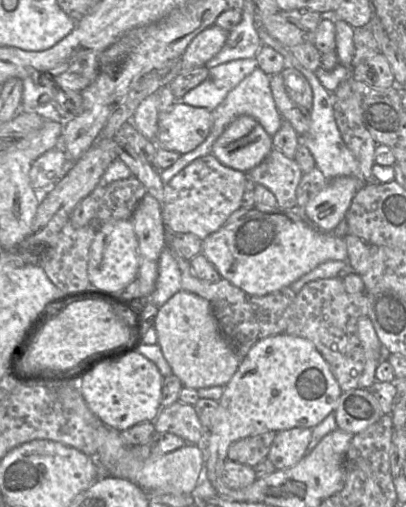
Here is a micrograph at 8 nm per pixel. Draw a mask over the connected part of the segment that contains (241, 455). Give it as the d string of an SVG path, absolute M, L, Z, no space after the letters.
M265 431L233 442L227 451L227 459L255 466L267 457L276 431Z

